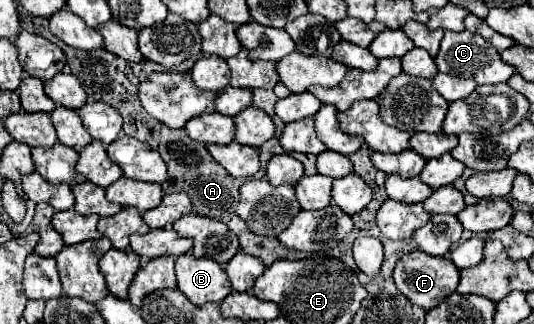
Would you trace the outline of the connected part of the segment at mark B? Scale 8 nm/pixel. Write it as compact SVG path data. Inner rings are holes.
M182 254L176 260L176 278L178 288L196 306L206 302L222 302L228 292L232 292L224 268L212 258L194 258L192 254Z

